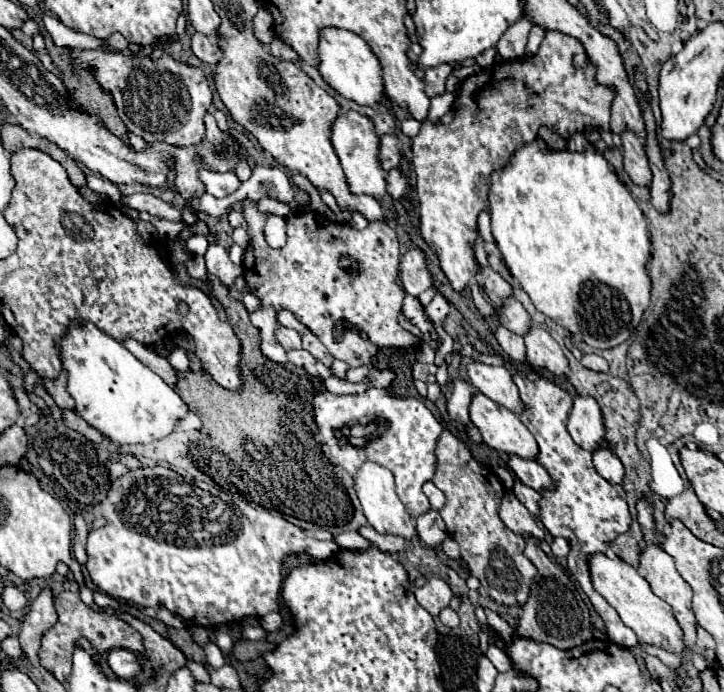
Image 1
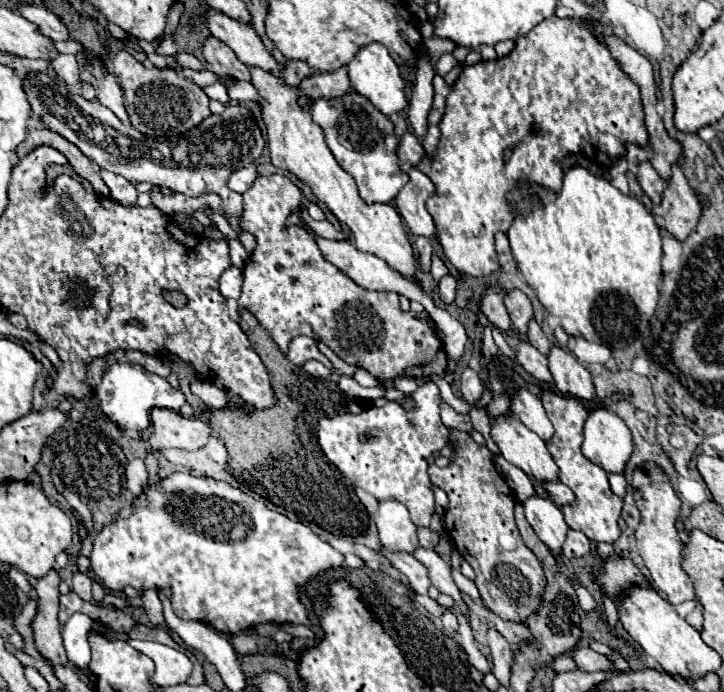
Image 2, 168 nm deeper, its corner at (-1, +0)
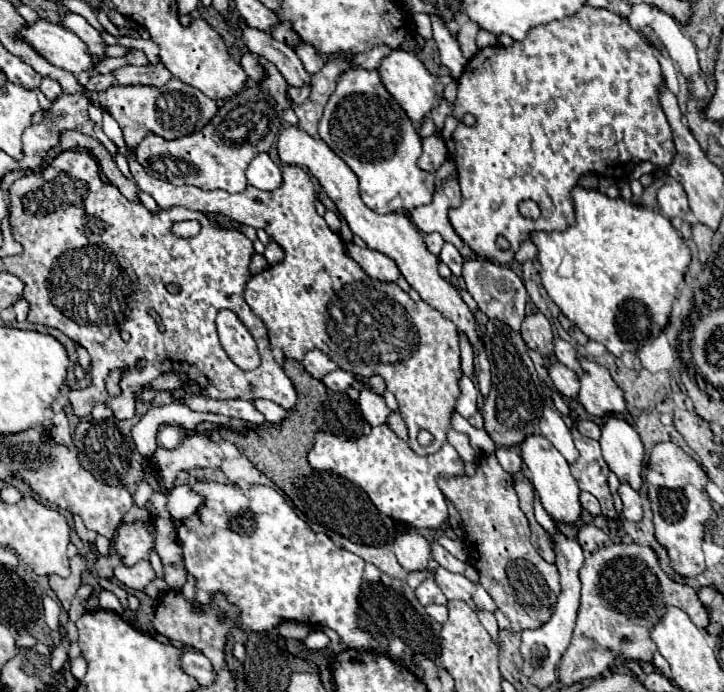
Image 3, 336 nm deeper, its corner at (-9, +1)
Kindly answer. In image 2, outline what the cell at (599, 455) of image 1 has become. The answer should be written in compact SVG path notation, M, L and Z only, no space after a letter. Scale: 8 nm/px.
M612 473L612 475L608 475L608 479L610 479L610 489L618 497L624 497L624 493L626 493L626 479L624 479L624 475L622 473Z

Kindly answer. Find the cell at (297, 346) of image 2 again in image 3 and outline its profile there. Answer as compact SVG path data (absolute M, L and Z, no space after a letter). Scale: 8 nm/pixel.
M320 350L308 352L308 354L304 356L302 364L304 364L304 368L308 370L308 374L310 374L312 378L316 378L316 380L322 380L328 372L338 370L338 366L336 366L328 356L324 356L324 352L320 352Z

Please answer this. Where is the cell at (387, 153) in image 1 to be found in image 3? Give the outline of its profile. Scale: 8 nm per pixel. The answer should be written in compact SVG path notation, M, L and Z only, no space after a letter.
M430 136L430 138L422 140L422 146L424 146L424 152L422 152L420 160L418 160L420 168L424 168L428 172L436 172L448 160L446 144L440 138Z

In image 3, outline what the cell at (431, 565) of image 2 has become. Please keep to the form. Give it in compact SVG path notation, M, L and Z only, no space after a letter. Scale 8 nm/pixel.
M478 612L480 614L480 622L482 626L488 630L488 634L492 636L494 644L500 648L500 636L498 636L498 624L496 624L496 618L492 612Z

